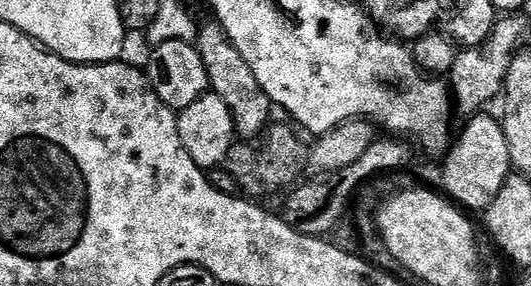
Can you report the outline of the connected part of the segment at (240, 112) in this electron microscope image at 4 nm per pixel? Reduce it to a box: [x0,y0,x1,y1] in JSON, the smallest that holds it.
[194,18,273,137]

